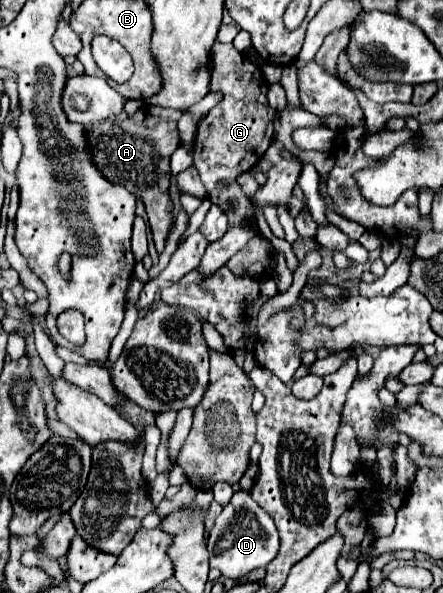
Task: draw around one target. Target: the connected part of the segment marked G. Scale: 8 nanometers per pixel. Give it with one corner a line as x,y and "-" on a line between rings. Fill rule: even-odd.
215,43
211,51
211,61
211,91
221,91
223,101
219,101
219,105
211,109
209,115
197,125
197,137
193,143
193,167
199,171
199,177
207,187
211,203
217,203
217,207
229,205
229,201
235,203
235,209
227,213
227,219
229,225
237,225
245,223
245,219
253,215
251,201
241,187
235,187
237,177
253,169
269,149
274,140
273,119
277,112
267,105
267,97
263,95
265,79
259,67
247,55
239,53
233,45
-
249,155
255,155
257,159
247,159
-
219,181
227,181
227,185
231,187
217,189

